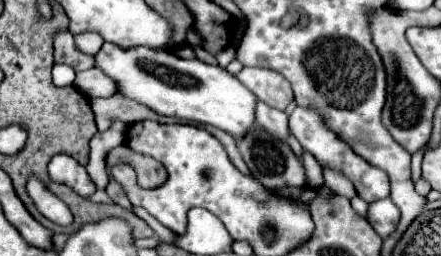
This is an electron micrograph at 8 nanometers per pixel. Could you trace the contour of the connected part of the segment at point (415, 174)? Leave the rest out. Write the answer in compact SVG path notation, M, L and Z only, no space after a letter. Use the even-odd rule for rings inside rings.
M423 146L421 149L419 149L417 152L412 154L411 158L411 171L412 171L412 180L413 182L417 181L419 177L421 177L422 171L421 171L421 165L422 160L425 152L425 146Z

